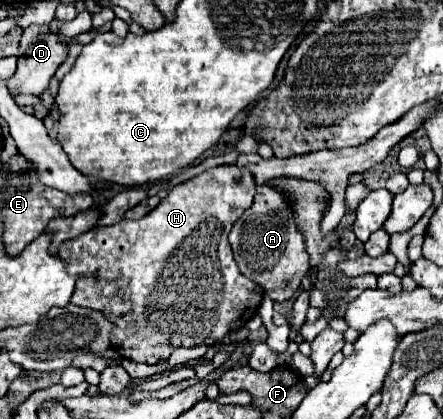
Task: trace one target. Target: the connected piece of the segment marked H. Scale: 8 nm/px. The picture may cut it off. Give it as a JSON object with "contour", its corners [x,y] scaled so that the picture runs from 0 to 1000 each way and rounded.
{"contour":[[[490,396],[490,401],[476,401],[476,406],[463,406],[458,415],[395,444],[377,473],[345,501],[336,506],[332,516],[314,520],[314,525],[273,525],[255,539],[219,539],[165,573],[151,573],[147,582],[133,587],[129,597],[129,611],[138,621],[147,621],[156,649],[174,654],[174,678],[169,678],[169,697],[160,706],[160,726],[174,726],[174,730],[192,730],[192,735],[205,735],[205,740],[223,740],[223,745],[237,745],[246,754],[246,764],[255,764],[255,792],[251,792],[251,831],[273,845],[278,854],[287,859],[300,859],[300,864],[323,864],[323,869],[363,869],[372,864],[381,850],[386,850],[386,826],[391,831],[436,831],[436,826],[481,826],[481,821],[494,821],[499,807],[508,807],[517,792],[526,788],[540,788],[544,778],[553,778],[576,749],[580,749],[580,735],[594,716],[594,687],[585,687],[580,678],[571,678],[562,663],[549,663],[535,630],[526,625],[526,601],[517,592],[517,578],[512,578],[512,563],[521,554],[521,539],[544,520],[544,511],[571,487],[571,468],[576,468],[576,434],[571,434],[571,420],[558,401],[540,401],[540,396]]]}

